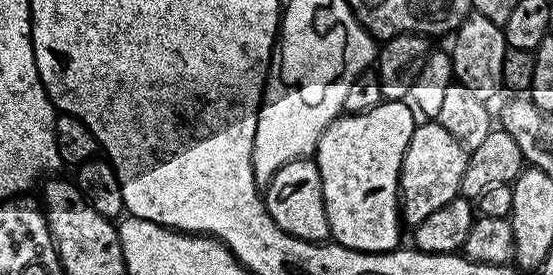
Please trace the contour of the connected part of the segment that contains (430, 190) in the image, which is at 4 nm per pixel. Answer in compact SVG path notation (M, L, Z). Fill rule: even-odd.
M423 120L418 123L409 140L409 148L403 153L399 173L399 201L401 218L408 227L421 224L437 208L449 204L449 200L460 197L461 176L465 176L468 151L448 129L437 120Z

